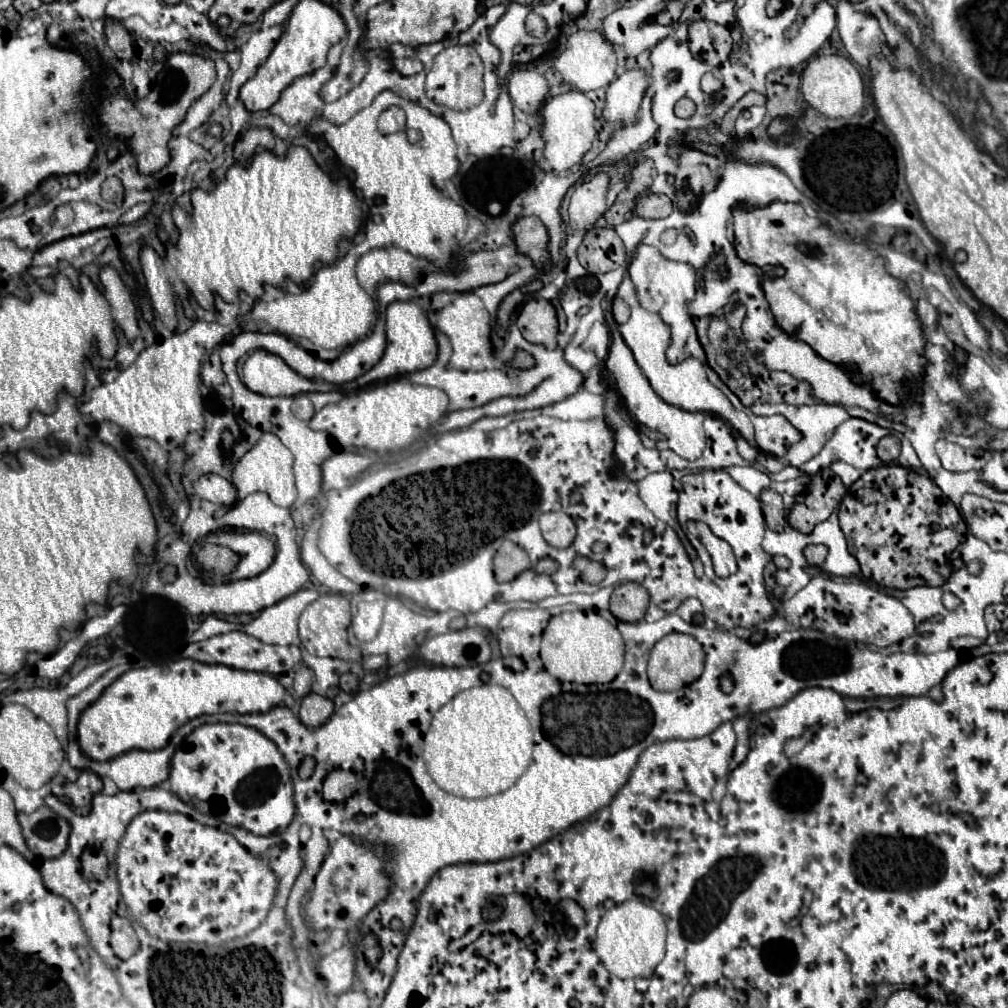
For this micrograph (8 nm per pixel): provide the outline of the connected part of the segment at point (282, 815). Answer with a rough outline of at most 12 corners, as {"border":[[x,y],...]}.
{"border":[[239,723],[197,727],[169,783],[255,835],[295,815],[283,755]]}

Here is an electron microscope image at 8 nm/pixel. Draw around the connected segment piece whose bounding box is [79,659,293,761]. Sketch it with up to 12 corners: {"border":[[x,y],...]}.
{"border":[[193,659],[123,673],[81,713],[95,761],[163,749],[199,715],[293,697]]}

